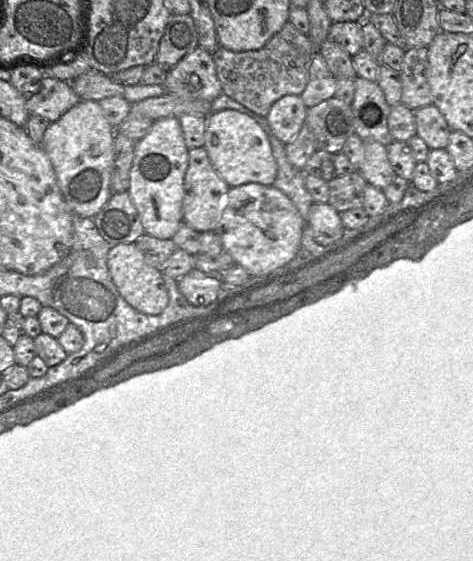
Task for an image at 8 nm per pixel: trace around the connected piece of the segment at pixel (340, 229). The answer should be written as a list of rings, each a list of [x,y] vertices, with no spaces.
[[[314,202],[309,210],[308,222],[313,239],[320,245],[329,245],[340,239],[345,229],[340,213],[328,202]]]

